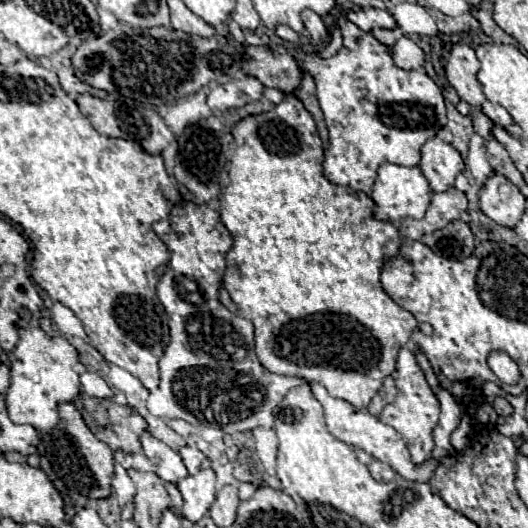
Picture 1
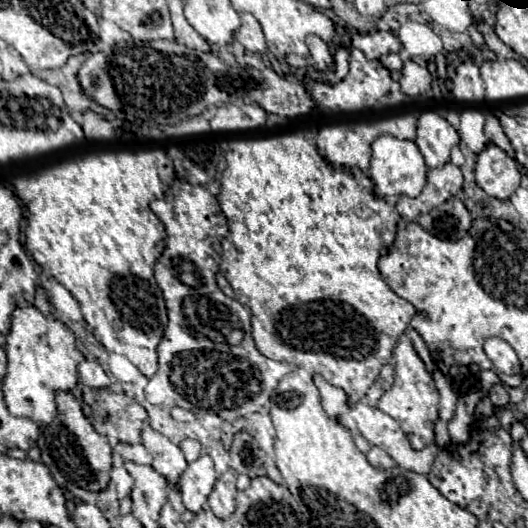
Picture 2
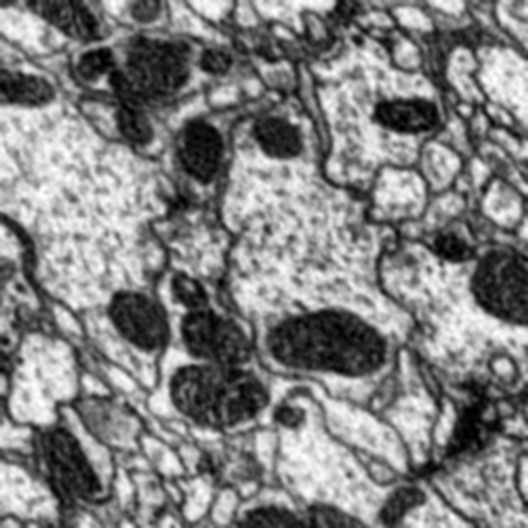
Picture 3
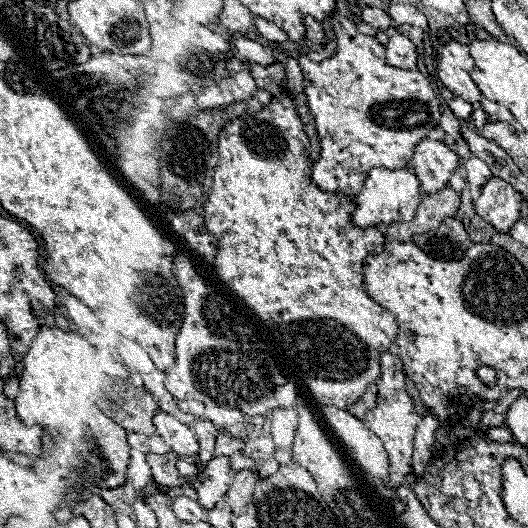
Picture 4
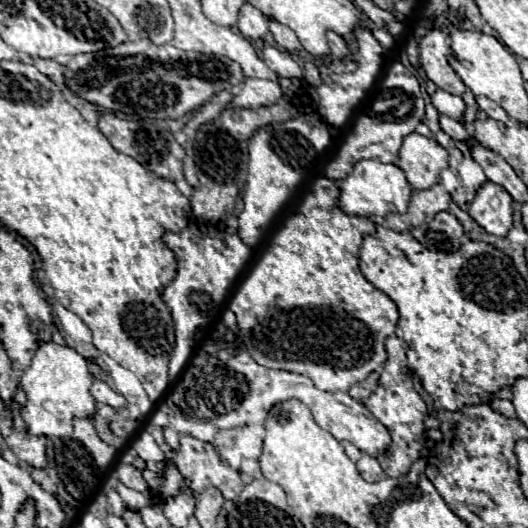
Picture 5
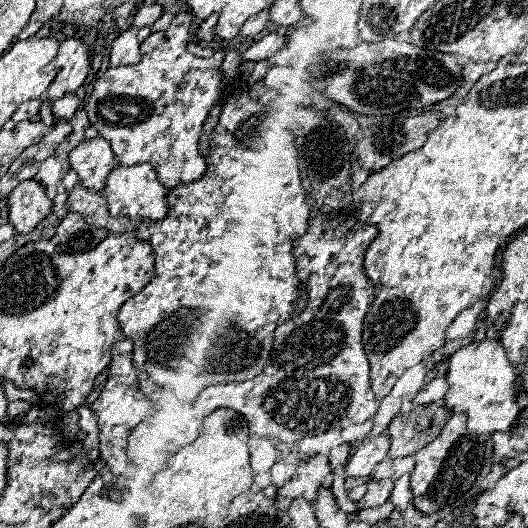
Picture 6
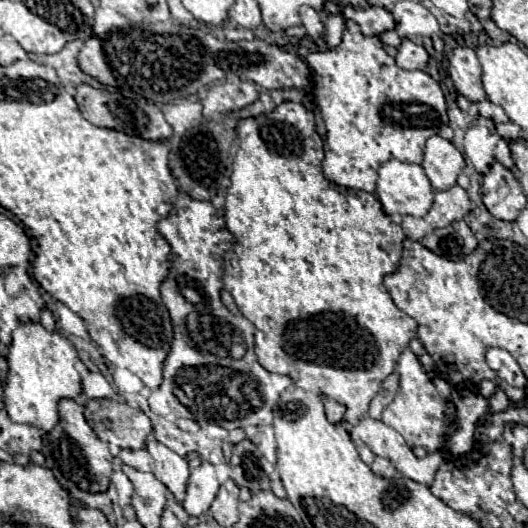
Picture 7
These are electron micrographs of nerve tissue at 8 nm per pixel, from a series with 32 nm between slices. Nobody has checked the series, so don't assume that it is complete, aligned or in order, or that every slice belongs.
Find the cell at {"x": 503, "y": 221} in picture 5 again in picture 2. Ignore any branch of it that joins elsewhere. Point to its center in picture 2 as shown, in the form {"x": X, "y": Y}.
{"x": 495, "y": 173}

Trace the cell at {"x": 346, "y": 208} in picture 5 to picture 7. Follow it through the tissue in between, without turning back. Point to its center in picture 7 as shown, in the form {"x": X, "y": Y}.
{"x": 404, "y": 190}

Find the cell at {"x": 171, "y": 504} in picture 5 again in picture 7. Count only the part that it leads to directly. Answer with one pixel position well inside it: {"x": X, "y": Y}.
{"x": 200, "y": 491}

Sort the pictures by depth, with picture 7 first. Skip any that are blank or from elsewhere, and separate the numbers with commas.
7, 2, 1, 3, 4, 6, 5

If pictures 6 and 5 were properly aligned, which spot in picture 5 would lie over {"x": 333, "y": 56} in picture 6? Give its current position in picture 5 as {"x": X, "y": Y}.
{"x": 199, "y": 57}

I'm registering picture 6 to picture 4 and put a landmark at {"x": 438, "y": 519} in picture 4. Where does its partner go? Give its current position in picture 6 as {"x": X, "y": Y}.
{"x": 69, "y": 502}

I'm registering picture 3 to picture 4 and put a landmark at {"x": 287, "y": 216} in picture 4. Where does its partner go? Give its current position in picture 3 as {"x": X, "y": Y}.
{"x": 301, "y": 211}

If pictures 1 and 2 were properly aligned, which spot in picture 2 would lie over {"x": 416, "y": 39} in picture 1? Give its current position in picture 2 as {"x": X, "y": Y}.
{"x": 421, "y": 60}

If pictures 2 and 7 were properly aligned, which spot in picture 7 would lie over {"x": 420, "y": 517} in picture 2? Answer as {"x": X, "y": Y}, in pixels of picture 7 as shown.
{"x": 422, "y": 525}

